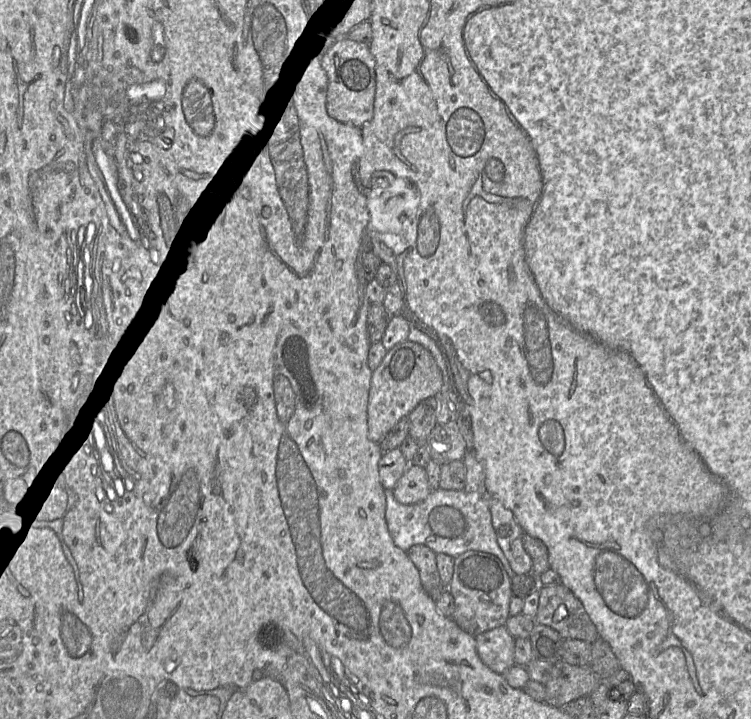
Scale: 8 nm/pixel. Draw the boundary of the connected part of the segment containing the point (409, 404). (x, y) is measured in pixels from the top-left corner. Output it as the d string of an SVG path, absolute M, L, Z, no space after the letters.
M405 341L387 350L379 366L372 371L367 405L368 437L379 443L403 417L424 399L438 396L443 376L432 354L421 344Z

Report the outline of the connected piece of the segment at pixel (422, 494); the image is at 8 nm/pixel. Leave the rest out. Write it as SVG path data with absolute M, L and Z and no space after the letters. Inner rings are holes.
M415 464L409 465L392 491L395 498L402 504L420 503L431 492L425 468Z

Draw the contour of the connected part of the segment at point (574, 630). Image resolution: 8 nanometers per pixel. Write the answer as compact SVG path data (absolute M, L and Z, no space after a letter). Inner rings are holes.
M563 584L540 586L535 622L557 631L563 639L593 643L599 638L596 626L581 601Z

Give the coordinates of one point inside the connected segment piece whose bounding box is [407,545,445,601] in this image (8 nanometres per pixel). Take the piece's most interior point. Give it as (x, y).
(424, 558)

